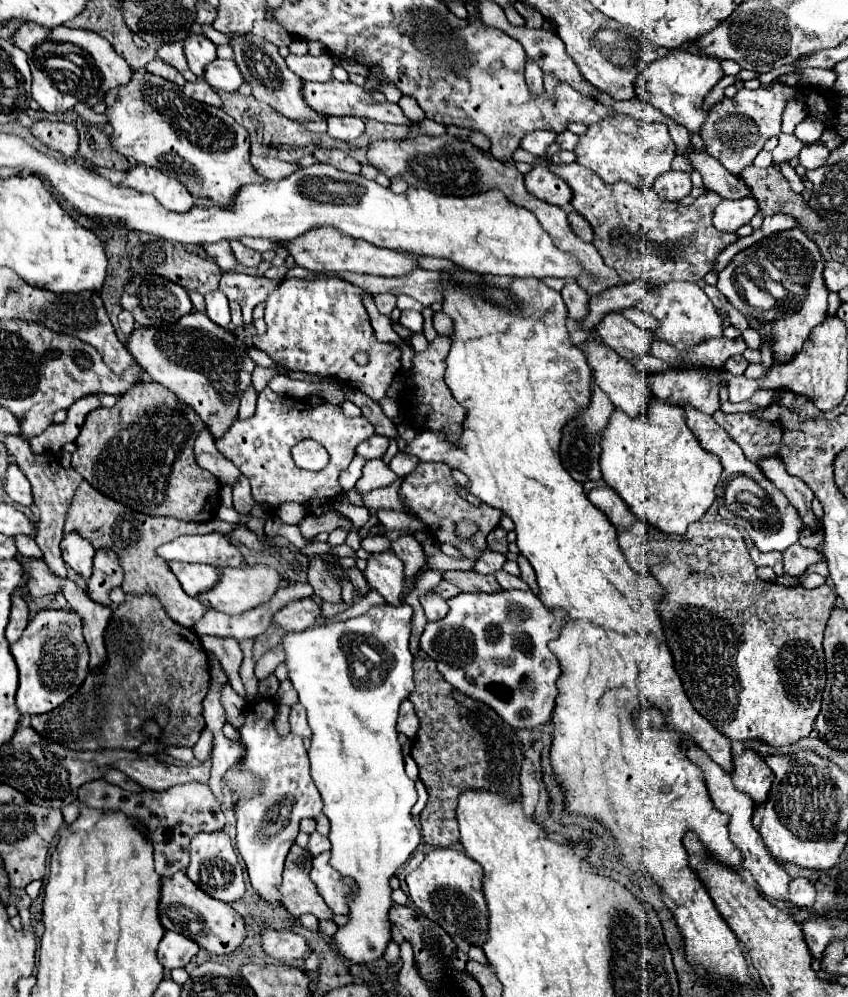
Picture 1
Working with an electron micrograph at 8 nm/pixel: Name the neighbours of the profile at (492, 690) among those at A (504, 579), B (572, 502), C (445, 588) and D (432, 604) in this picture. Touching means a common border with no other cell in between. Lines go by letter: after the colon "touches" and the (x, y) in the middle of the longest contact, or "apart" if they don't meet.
A: touches (516, 589)
B: touches (553, 652)
C: touches (454, 595)
D: touches (446, 613)

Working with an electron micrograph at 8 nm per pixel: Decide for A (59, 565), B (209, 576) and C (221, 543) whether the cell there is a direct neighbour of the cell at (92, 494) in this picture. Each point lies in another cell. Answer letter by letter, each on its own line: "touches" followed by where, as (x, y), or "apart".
A: touches (69, 506)
B: touches (179, 582)
C: touches (181, 536)

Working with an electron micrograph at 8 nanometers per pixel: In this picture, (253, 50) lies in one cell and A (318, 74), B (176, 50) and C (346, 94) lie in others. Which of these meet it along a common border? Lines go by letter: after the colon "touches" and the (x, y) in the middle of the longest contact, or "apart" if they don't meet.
A: touches (291, 70)
B: apart
C: touches (306, 103)

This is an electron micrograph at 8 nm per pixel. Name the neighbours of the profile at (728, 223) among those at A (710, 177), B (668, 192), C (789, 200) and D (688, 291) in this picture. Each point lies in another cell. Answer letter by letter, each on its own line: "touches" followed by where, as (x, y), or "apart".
A: touches (735, 199)
B: apart
C: touches (755, 201)
D: apart

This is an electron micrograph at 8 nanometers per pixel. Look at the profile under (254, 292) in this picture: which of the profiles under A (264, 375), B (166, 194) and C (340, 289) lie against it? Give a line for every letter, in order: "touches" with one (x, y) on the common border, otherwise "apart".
A: apart
B: apart
C: touches (272, 291)

